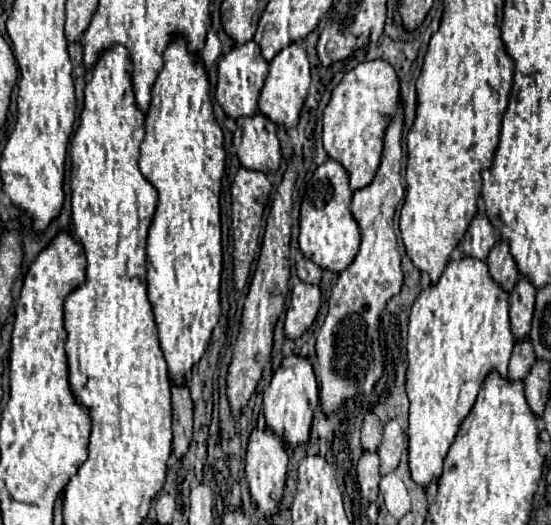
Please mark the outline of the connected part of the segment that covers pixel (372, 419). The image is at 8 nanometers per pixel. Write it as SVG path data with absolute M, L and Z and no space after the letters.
M368 411L362 423L362 447L368 451L376 451L382 441L382 429L384 425L378 419L378 415L374 411Z

